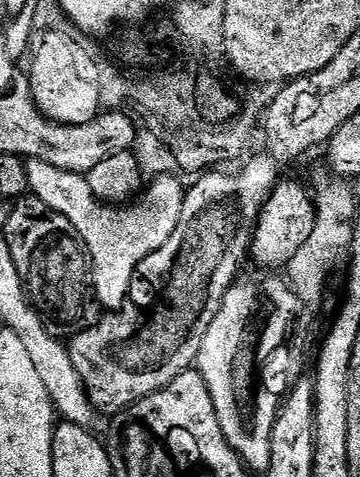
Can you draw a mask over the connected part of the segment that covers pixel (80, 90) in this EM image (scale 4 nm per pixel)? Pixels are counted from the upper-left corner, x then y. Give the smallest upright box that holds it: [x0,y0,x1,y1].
[29,32,101,124]

